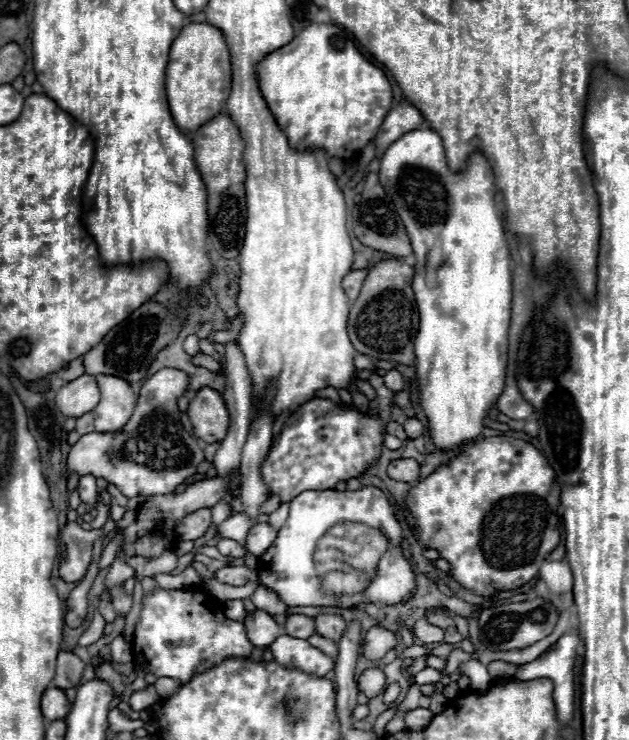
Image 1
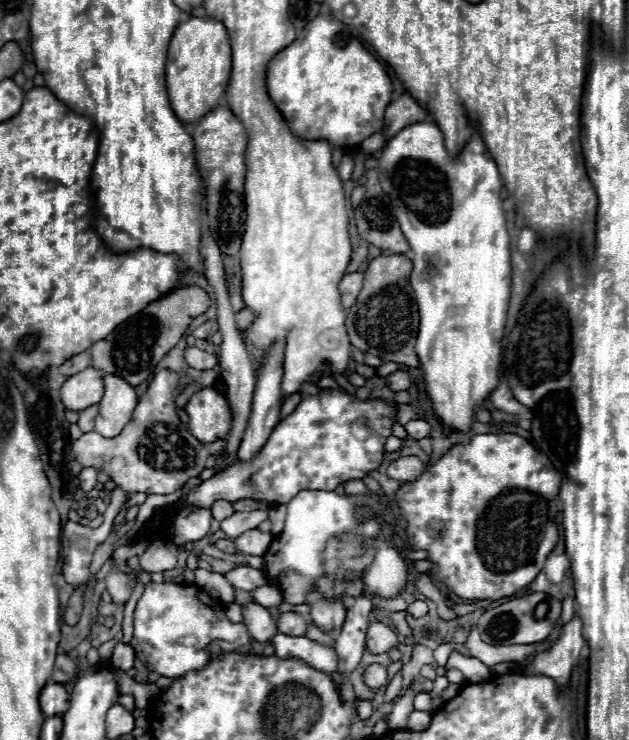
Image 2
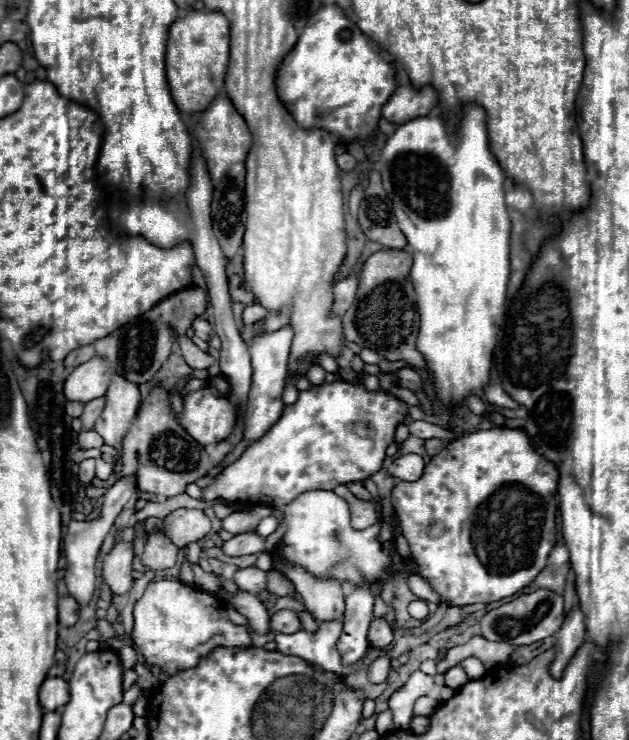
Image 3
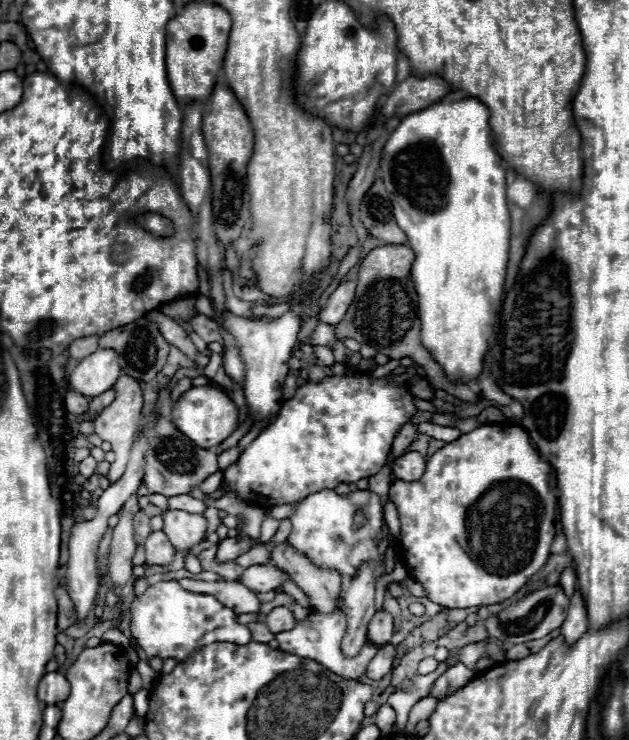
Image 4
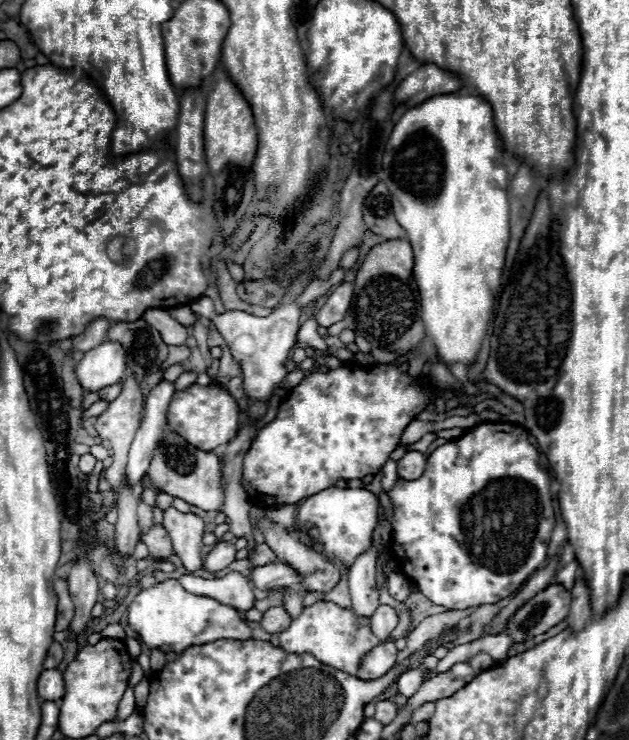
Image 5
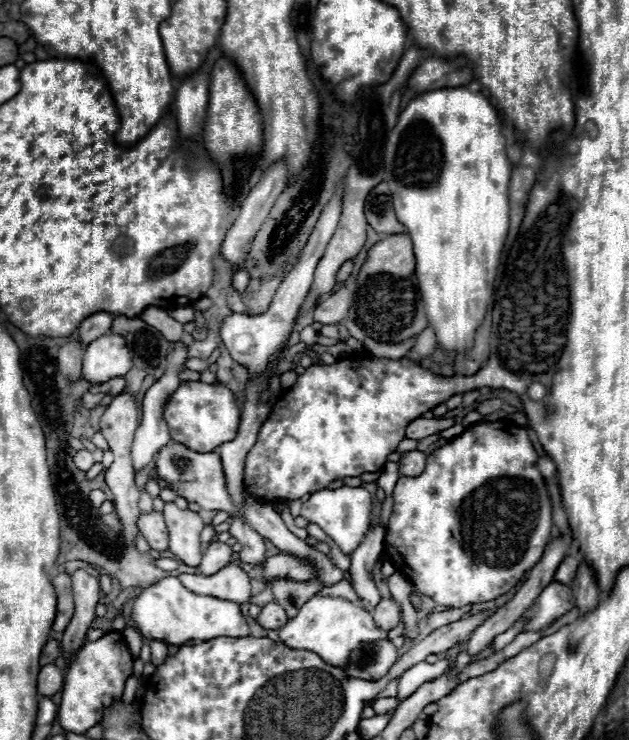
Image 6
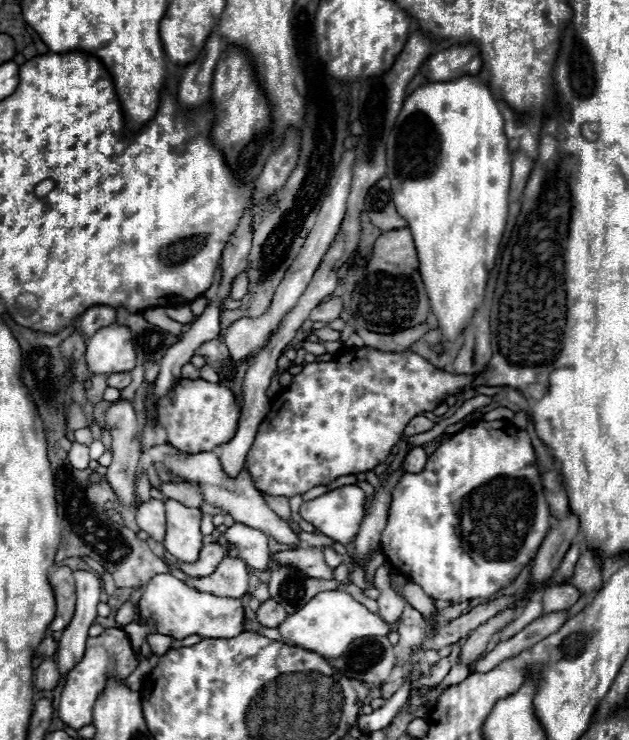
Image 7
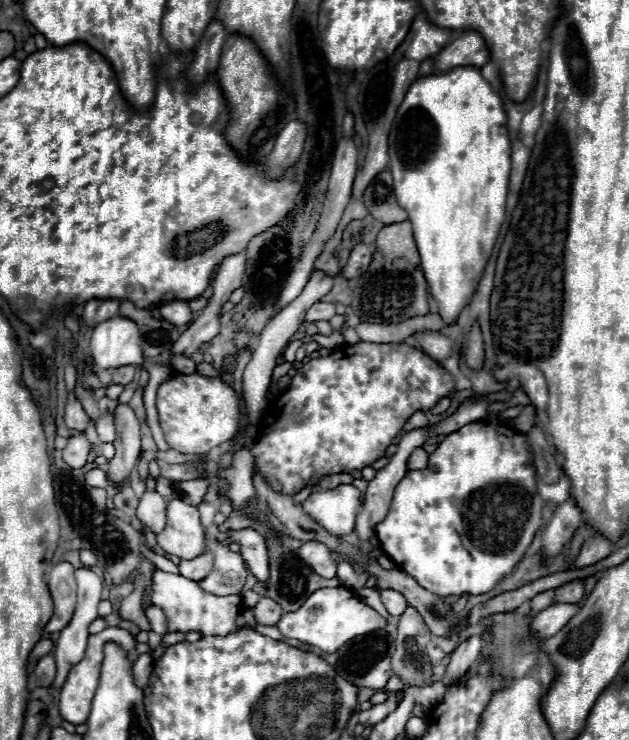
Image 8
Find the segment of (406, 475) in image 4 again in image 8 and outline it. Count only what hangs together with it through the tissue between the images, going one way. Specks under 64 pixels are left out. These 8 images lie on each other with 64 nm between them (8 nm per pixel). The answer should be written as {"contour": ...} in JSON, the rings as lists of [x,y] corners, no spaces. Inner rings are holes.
{"contour":[[[416,448],[408,458],[408,470],[422,470],[428,464],[428,454],[422,448]]]}

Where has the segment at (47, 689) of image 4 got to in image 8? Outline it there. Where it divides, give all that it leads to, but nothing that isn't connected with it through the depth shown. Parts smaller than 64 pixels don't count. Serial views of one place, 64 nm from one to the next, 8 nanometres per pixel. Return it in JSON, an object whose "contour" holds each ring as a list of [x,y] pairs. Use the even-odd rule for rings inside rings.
{"contour":[[[46,654],[38,660],[36,668],[34,668],[34,676],[36,676],[36,684],[48,688],[56,676],[56,662],[52,654]]]}

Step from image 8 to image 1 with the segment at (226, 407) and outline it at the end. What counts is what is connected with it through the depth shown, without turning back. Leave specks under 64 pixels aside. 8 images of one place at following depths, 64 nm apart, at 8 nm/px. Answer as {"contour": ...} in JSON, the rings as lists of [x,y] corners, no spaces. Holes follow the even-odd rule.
{"contour":[[[202,388],[188,406],[194,436],[204,442],[220,442],[230,426],[230,416],[222,396],[212,388]]]}

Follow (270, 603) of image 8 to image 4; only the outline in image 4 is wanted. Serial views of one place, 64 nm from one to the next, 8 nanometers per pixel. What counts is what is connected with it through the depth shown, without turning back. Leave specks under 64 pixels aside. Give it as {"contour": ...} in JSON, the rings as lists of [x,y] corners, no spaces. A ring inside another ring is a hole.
{"contour":[[[278,606],[278,608],[274,608],[270,614],[264,616],[264,624],[268,626],[270,632],[278,634],[278,632],[292,630],[294,624],[296,624],[296,620],[294,620],[294,616],[292,616],[292,612],[290,612],[288,608]]]}

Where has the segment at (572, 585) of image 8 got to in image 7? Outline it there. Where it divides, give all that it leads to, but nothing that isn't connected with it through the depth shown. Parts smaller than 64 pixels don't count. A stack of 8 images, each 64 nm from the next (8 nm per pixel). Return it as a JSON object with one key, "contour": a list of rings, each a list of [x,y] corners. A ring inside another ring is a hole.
{"contour":[[[554,584],[548,586],[542,592],[542,602],[544,602],[544,612],[542,614],[550,614],[556,610],[566,610],[572,604],[576,604],[580,598],[580,590],[574,588],[572,584]]]}

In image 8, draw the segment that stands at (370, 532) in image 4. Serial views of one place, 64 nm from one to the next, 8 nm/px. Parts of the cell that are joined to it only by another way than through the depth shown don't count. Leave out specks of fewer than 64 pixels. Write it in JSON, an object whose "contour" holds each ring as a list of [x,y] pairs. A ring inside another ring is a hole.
{"contour":[[[352,484],[314,492],[304,500],[304,510],[328,532],[342,538],[354,530],[360,510],[360,492]]]}

